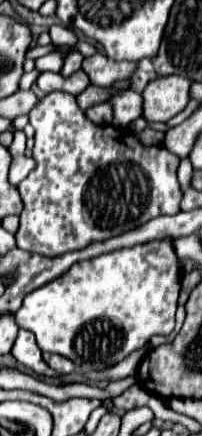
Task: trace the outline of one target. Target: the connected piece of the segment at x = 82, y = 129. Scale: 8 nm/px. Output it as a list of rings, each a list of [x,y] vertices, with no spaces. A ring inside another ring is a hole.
[[[51,92],[47,96],[43,96],[39,100],[39,104],[35,106],[35,110],[31,110],[29,114],[31,118],[31,126],[35,128],[35,146],[33,146],[33,158],[37,162],[35,170],[31,170],[31,174],[19,184],[19,192],[21,192],[21,198],[23,198],[23,212],[21,212],[21,226],[17,230],[17,246],[23,248],[23,250],[29,250],[29,252],[37,252],[37,254],[43,254],[43,256],[59,256],[59,254],[65,254],[65,252],[73,252],[73,250],[81,250],[85,248],[87,244],[95,242],[95,240],[107,240],[111,236],[119,236],[127,230],[133,230],[135,226],[141,226],[143,222],[149,222],[151,218],[159,216],[159,214],[177,214],[179,212],[179,202],[183,198],[183,190],[179,186],[179,180],[177,180],[177,166],[179,166],[179,156],[171,154],[165,146],[151,146],[151,148],[145,148],[141,146],[135,136],[131,134],[131,130],[123,130],[123,128],[115,128],[115,126],[101,126],[101,124],[95,124],[91,122],[85,112],[77,106],[75,102],[75,96],[73,94],[67,94],[67,92]]]

